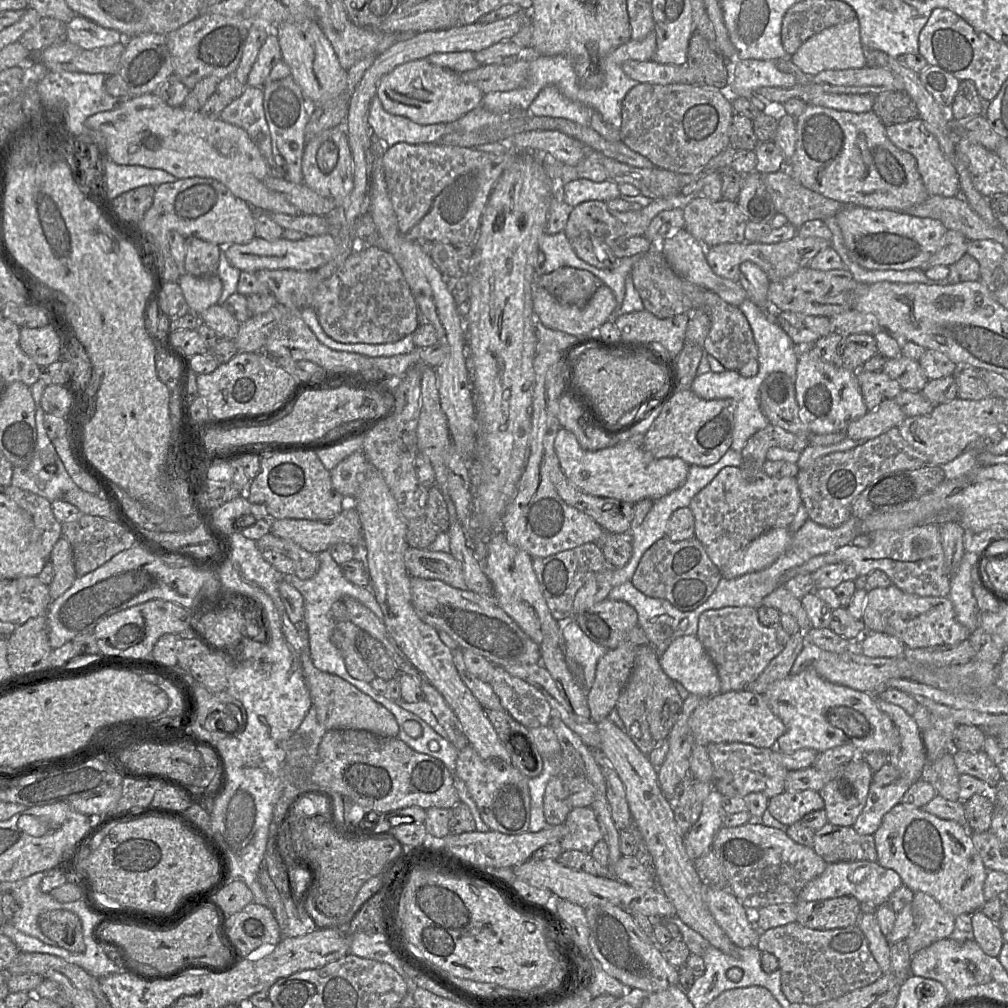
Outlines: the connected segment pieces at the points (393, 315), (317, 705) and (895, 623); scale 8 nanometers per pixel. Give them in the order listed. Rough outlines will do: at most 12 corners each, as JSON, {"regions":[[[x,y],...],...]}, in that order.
{"regions":[[[376,245],[327,279],[254,273],[341,343],[393,343],[421,325],[401,269]],[[305,624],[302,670],[327,730],[397,737],[383,706],[342,678],[318,670]],[[867,592],[868,631],[907,649],[968,638],[949,596]]]}

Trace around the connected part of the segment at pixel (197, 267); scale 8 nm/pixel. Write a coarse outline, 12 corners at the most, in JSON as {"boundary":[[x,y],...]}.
{"boundary":[[184,238],[184,271],[217,274],[221,247]]}

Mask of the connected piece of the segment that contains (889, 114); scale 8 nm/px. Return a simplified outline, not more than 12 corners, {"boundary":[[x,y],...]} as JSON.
{"boundary":[[904,91],[877,94],[873,111],[885,127],[918,117]]}

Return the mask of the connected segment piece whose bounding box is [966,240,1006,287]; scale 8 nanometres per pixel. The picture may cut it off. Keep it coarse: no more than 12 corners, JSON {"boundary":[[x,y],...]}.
{"boundary":[[993,240],[969,241],[980,281],[992,287],[1006,249]]}

